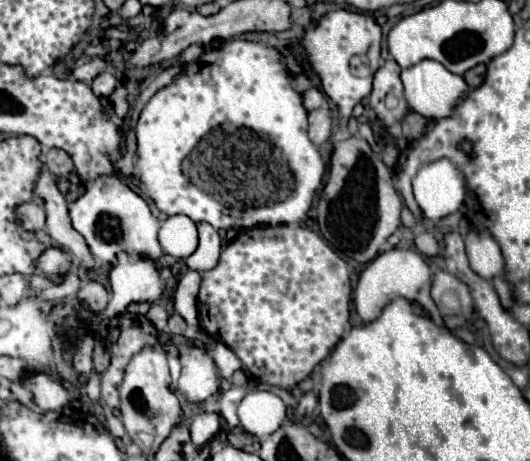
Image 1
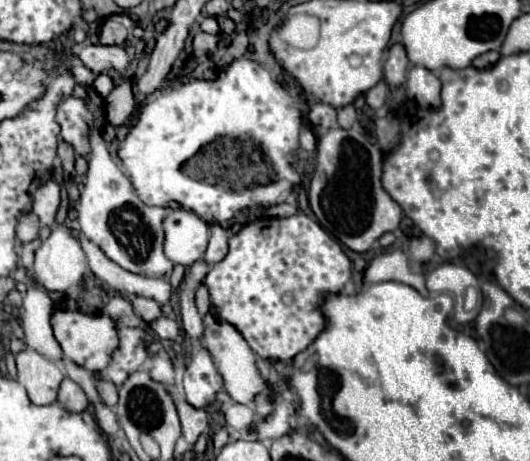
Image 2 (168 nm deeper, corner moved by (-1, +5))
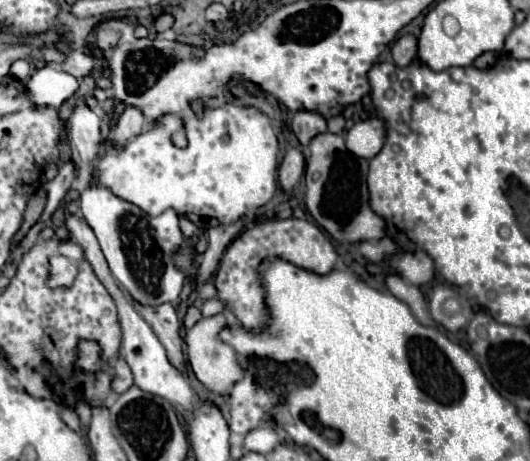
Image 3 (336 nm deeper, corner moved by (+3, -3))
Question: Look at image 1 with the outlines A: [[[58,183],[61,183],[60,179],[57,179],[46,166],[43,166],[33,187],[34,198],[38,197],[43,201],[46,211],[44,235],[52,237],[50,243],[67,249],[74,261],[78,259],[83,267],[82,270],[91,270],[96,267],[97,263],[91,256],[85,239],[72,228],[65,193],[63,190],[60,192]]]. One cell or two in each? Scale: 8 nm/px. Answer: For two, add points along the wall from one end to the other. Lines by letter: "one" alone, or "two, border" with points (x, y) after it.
A: one

